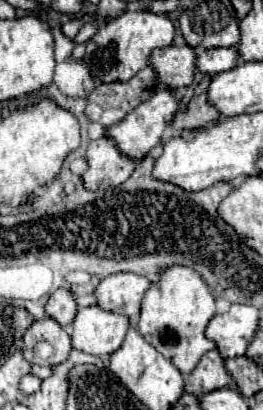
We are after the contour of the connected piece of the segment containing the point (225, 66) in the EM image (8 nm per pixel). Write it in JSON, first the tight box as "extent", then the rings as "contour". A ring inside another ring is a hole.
{"extent":[198,48,240,74],"contour":[[[212,48],[212,50],[200,50],[198,52],[198,70],[204,74],[218,74],[234,68],[240,60],[240,54],[236,48]]]}

